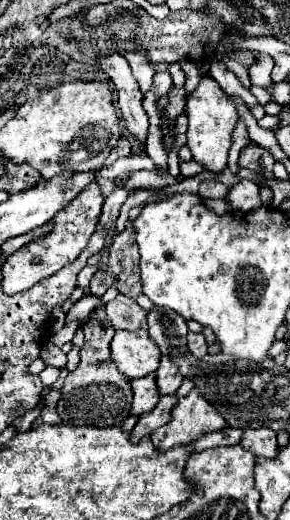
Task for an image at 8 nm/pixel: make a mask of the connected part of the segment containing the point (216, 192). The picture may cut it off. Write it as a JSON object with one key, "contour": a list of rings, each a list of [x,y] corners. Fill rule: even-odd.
{"contour":[[[204,180],[204,182],[200,184],[198,194],[200,194],[202,198],[226,198],[228,188],[226,188],[222,182],[218,182],[218,180]]]}

